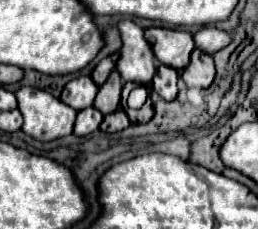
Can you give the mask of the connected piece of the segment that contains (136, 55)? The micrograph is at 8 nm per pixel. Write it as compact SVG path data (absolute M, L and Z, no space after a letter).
M122 20L118 28L124 42L118 60L118 72L122 80L150 86L152 78L156 76L158 62L150 44L144 38L144 30L132 20Z

